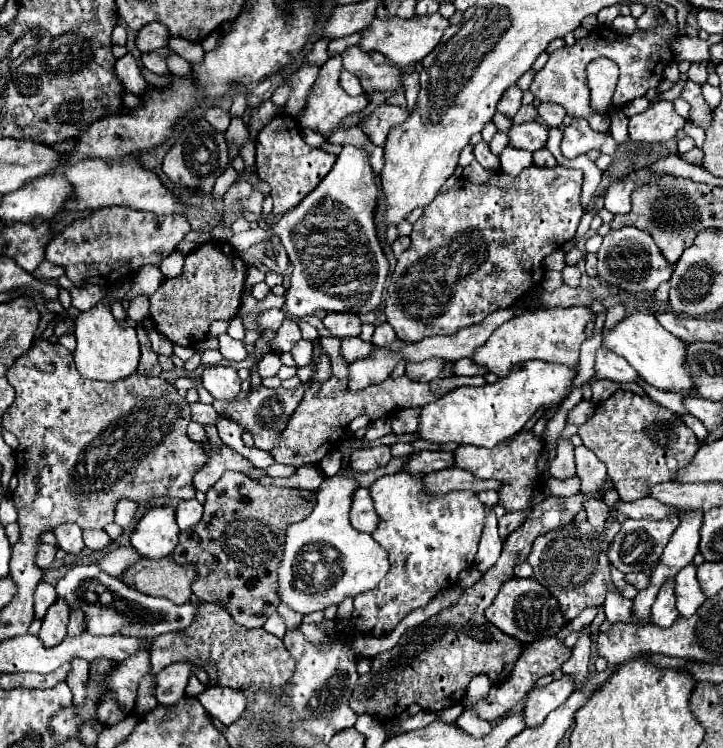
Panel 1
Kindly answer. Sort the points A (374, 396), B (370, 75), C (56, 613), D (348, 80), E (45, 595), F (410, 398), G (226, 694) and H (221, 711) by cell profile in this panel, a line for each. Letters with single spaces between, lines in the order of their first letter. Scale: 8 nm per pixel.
A F
B
C
D
E
G H

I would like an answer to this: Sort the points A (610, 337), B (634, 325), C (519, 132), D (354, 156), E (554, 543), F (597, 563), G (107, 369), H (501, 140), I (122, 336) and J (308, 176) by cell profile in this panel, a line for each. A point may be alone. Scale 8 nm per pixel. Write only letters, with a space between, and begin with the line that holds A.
A B
C
D
E F
G I
H
J

